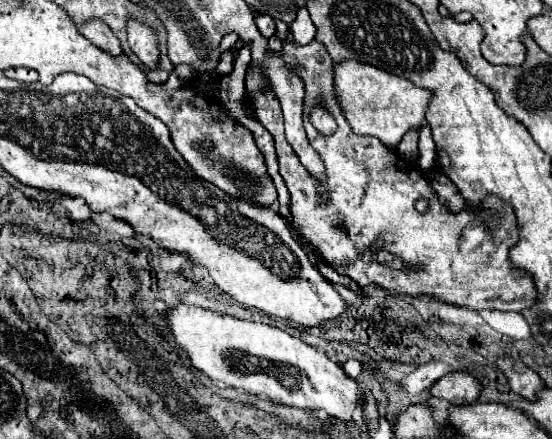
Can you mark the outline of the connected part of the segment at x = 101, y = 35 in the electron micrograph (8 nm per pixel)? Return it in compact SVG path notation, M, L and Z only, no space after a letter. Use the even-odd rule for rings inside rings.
M88 20L88 24L78 24L78 30L82 32L82 36L86 36L92 44L96 44L98 48L112 52L114 56L122 54L120 48L120 40L114 36L114 32L104 24L104 20Z

